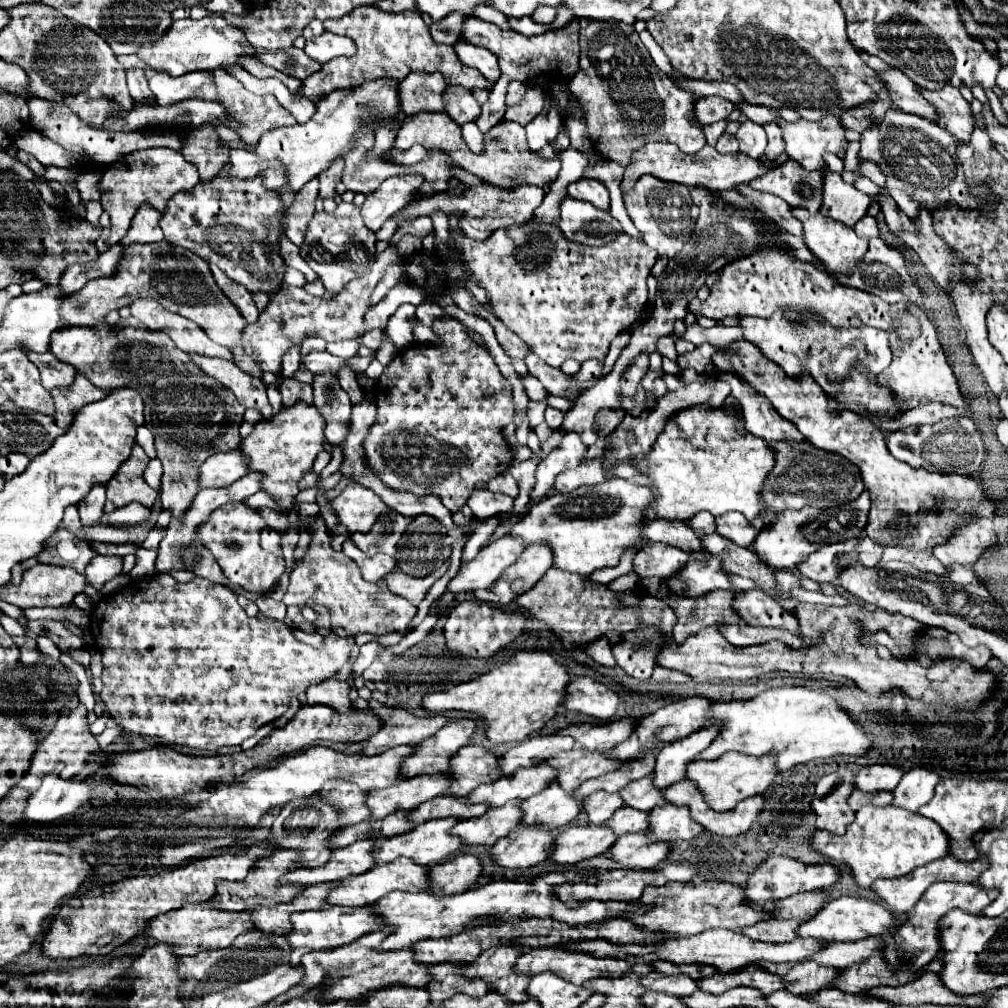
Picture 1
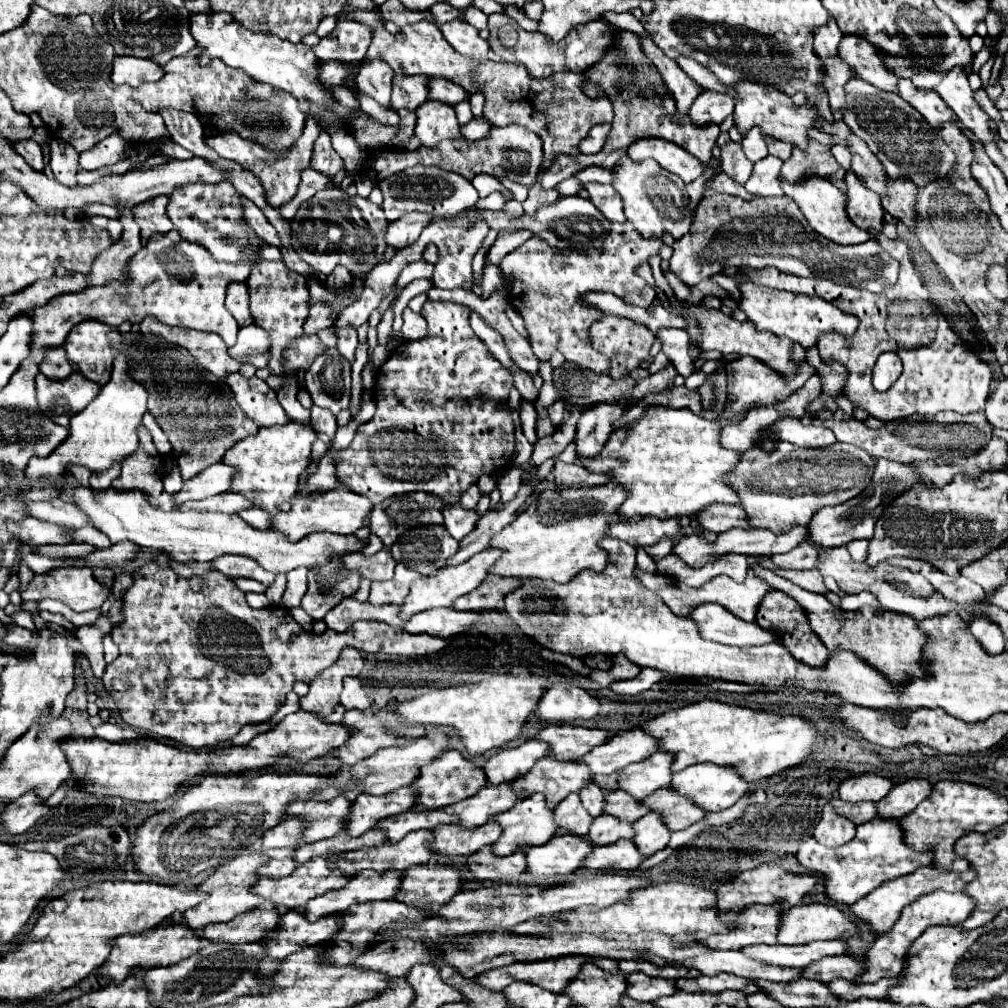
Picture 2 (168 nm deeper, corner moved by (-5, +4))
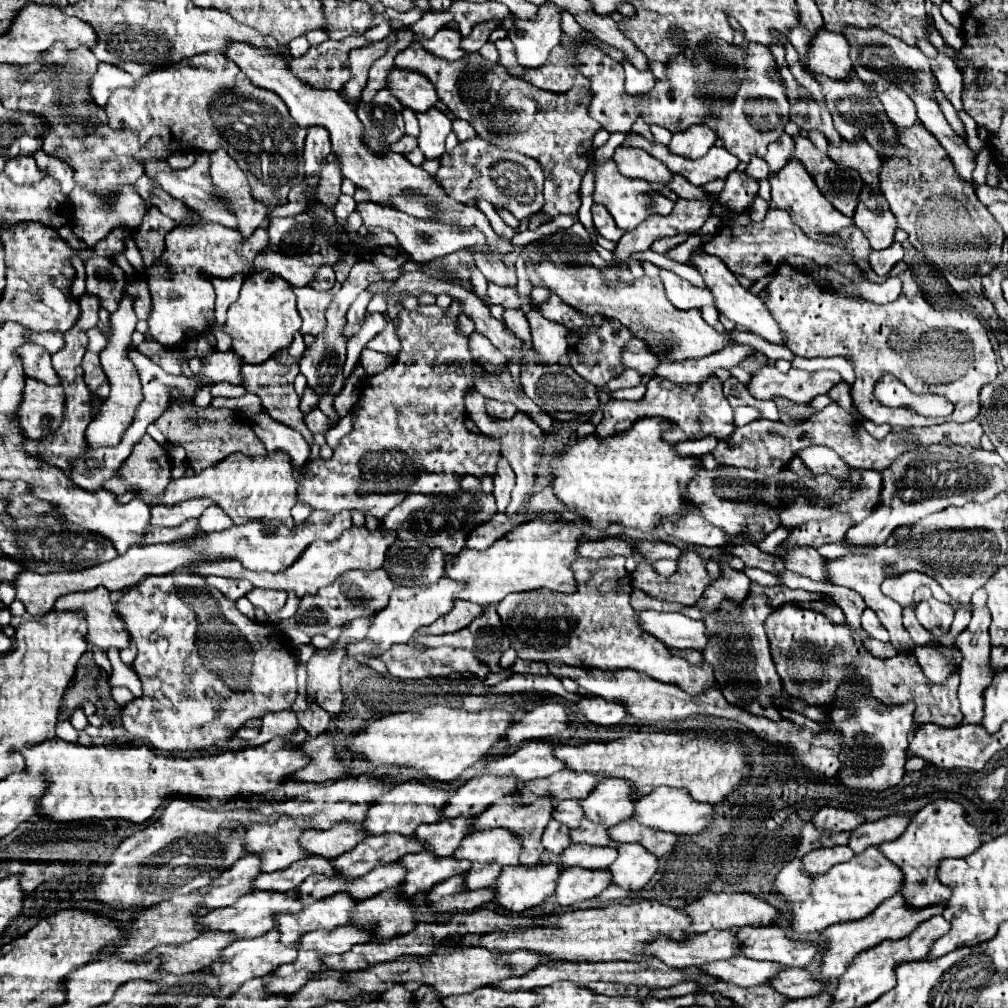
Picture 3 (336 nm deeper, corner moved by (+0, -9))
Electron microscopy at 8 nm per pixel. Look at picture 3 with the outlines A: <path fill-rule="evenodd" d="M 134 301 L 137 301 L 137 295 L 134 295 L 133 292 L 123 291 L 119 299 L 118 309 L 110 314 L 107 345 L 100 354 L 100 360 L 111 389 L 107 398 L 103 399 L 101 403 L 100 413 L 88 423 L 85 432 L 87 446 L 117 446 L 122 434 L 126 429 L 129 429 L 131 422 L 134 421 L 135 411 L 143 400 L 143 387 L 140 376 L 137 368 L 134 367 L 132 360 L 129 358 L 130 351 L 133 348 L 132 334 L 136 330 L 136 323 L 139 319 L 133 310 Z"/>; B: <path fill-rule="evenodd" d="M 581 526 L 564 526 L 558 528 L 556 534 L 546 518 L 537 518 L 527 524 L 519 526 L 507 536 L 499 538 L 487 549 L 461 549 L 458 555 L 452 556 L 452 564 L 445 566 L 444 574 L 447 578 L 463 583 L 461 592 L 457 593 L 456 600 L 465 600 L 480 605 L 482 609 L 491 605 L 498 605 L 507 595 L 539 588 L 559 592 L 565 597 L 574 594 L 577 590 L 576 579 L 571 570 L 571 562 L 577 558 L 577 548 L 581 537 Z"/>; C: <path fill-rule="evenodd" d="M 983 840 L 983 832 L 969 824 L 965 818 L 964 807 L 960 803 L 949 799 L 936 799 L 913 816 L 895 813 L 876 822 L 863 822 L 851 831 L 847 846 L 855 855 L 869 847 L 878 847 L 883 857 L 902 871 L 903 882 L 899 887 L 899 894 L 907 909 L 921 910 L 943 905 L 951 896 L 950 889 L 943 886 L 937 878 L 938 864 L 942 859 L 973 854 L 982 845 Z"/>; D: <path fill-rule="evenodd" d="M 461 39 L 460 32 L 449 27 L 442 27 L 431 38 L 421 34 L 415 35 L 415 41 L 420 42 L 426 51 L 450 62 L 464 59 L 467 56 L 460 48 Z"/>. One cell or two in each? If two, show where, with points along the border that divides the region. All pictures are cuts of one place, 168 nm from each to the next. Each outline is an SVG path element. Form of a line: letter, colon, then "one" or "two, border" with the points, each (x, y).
A: one
B: one
C: two, border (911, 816), (903, 831), (895, 839), (886, 841), (878, 847)
D: one

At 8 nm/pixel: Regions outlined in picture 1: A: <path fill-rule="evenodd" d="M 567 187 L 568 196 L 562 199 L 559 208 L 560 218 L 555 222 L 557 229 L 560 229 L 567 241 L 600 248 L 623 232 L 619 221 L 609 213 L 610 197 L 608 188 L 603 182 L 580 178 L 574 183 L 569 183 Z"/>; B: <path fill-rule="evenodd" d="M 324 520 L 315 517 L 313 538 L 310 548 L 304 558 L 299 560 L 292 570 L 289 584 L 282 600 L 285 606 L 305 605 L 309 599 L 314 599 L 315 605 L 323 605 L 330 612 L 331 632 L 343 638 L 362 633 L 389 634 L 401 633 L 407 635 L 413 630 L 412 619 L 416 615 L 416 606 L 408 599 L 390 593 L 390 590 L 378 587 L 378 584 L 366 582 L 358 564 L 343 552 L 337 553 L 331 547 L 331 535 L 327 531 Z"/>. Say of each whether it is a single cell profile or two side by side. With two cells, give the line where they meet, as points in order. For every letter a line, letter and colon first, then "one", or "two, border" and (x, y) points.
A: two, border (568, 196), (579, 200), (587, 200), (595, 207), (605, 209), (608, 212)
B: one

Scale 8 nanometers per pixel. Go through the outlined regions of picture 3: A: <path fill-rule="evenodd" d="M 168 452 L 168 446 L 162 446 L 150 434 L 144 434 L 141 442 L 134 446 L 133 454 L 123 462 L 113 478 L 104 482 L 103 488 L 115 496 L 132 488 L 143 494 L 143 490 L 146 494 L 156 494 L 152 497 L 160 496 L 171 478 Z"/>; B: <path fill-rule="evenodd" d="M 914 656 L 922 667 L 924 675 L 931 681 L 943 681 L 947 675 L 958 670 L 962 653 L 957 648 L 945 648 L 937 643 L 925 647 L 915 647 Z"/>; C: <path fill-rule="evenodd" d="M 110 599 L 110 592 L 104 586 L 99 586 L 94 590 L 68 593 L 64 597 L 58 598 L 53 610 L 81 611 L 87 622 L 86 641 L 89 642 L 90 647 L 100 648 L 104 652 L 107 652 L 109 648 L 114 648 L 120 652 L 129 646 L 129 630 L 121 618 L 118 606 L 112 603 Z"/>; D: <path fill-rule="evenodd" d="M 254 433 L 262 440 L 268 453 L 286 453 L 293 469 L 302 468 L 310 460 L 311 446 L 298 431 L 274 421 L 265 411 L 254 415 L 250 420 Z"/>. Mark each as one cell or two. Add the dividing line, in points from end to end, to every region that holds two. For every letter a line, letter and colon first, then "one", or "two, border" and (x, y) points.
A: one
B: one
C: one
D: one

